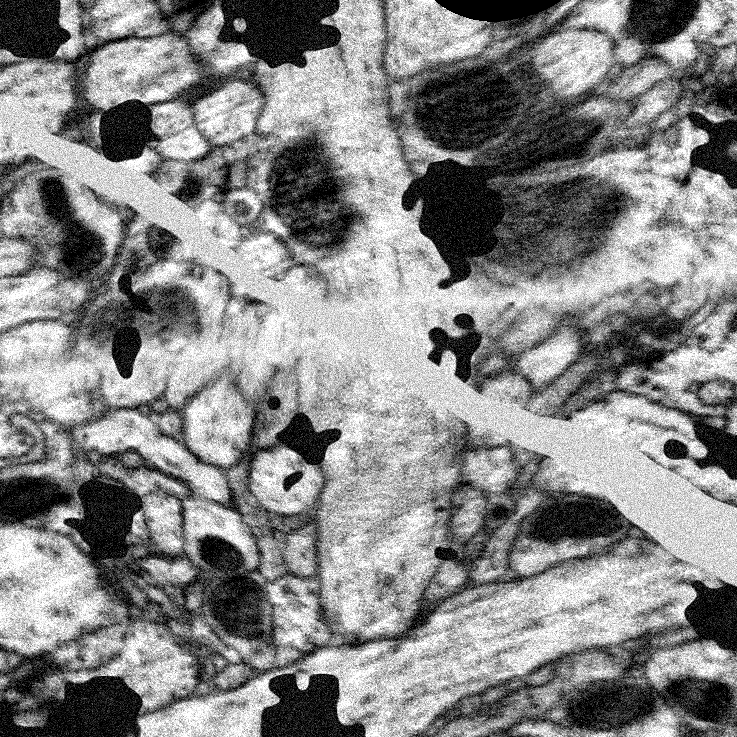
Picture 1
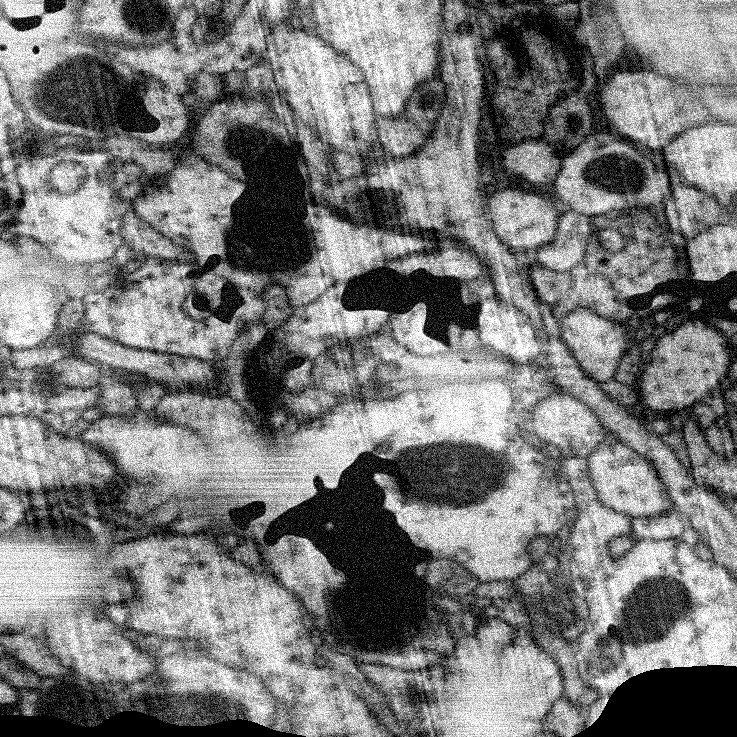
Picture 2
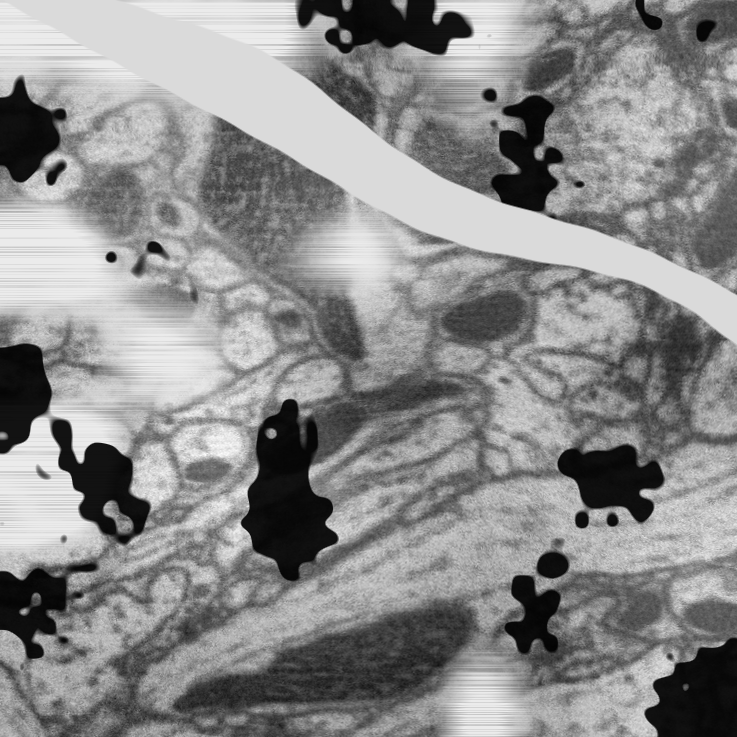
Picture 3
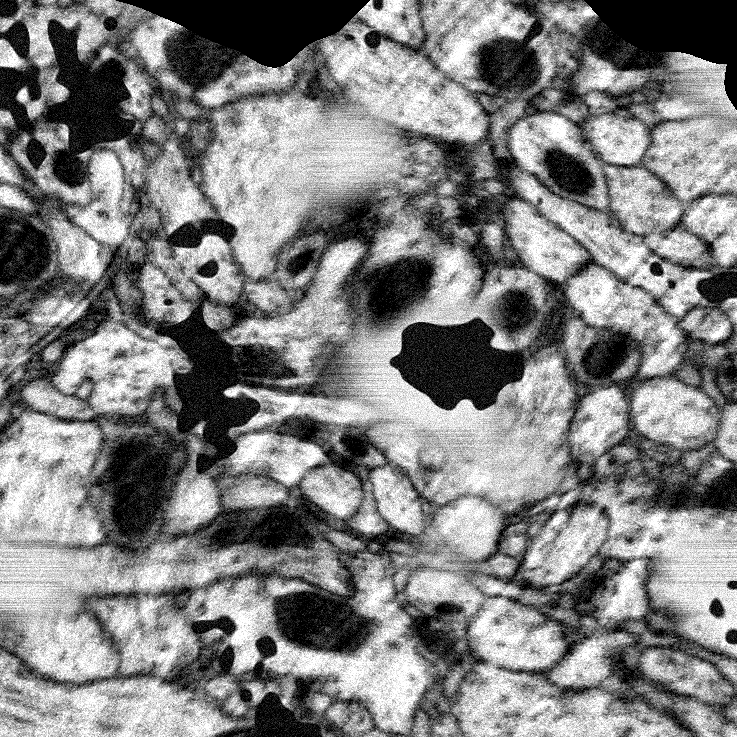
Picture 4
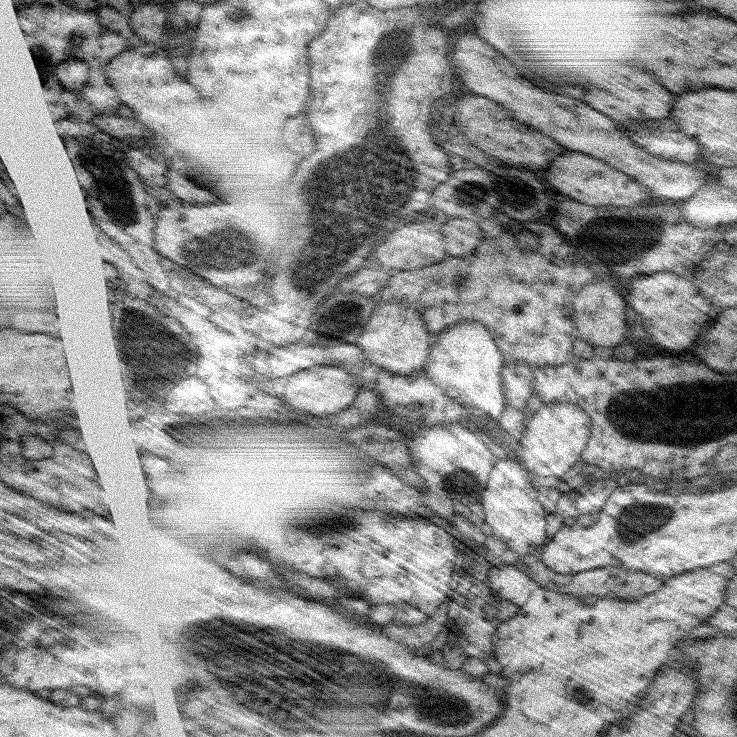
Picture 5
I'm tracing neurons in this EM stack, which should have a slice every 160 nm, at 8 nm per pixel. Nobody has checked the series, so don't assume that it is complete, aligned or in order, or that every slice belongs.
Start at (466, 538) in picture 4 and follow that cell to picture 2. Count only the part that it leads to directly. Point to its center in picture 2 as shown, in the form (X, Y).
(597, 343)

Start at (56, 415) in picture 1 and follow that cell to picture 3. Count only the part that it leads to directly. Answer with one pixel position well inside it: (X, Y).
(40, 328)

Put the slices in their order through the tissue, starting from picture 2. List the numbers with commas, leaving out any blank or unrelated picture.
2, 4, 5, 3, 1

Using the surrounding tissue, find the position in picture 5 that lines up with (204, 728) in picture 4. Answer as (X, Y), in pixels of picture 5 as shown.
(212, 604)

